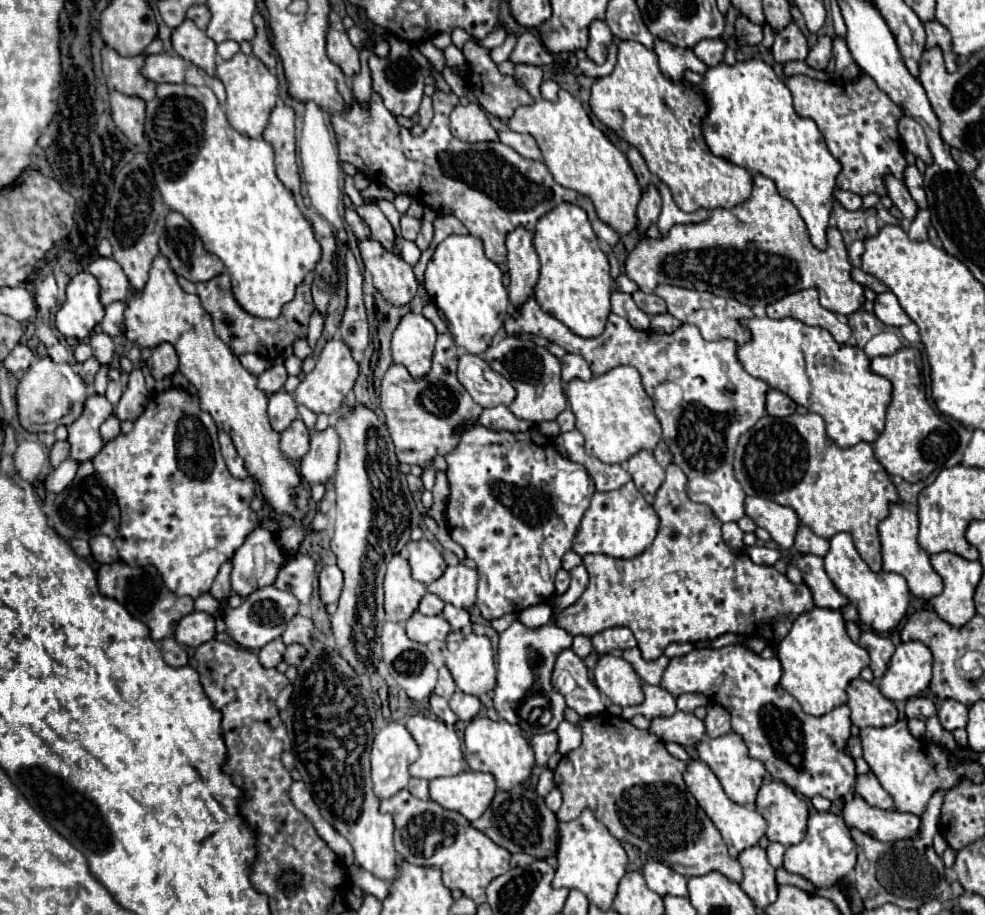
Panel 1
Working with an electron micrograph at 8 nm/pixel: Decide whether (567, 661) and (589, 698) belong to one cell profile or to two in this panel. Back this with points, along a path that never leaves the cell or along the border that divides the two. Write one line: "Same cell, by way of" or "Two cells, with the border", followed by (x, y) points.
Same cell, by way of (590, 695)

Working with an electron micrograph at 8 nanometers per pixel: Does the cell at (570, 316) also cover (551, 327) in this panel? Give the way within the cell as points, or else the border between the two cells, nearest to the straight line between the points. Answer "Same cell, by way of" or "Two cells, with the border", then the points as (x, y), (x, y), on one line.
Two cells, with the border (534, 295), (535, 300), (537, 300), (539, 306), (545, 312), (555, 316), (571, 332), (583, 338), (600, 336), (605, 331), (609, 314), (612, 313)

